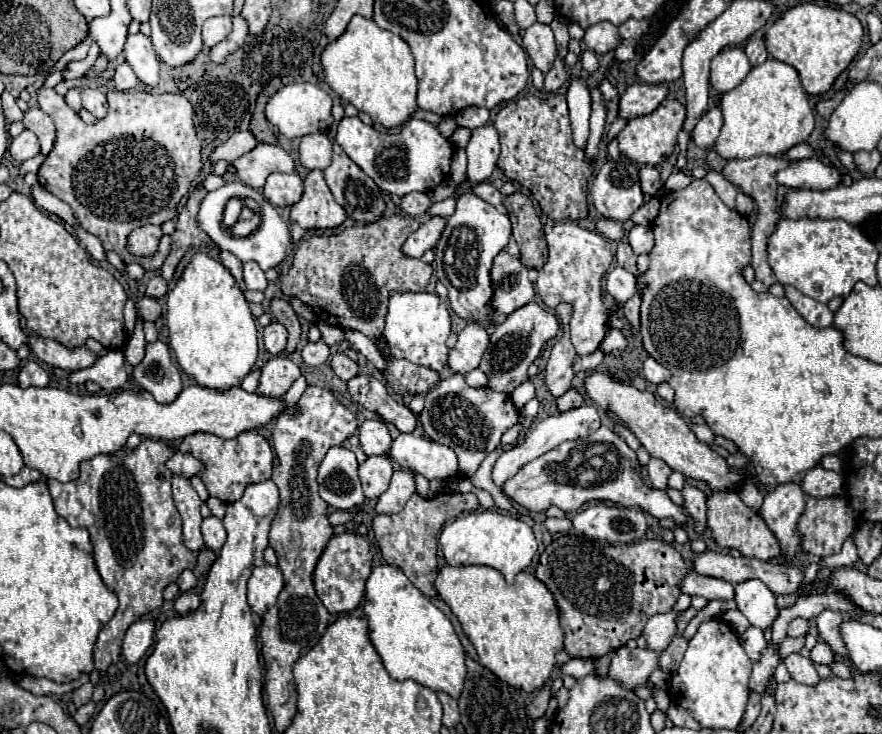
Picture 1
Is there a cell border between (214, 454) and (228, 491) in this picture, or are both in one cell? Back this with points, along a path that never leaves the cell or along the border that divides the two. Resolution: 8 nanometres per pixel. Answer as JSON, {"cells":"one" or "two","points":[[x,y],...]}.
{"cells":"one","points":[[223,475],[227,491]]}

